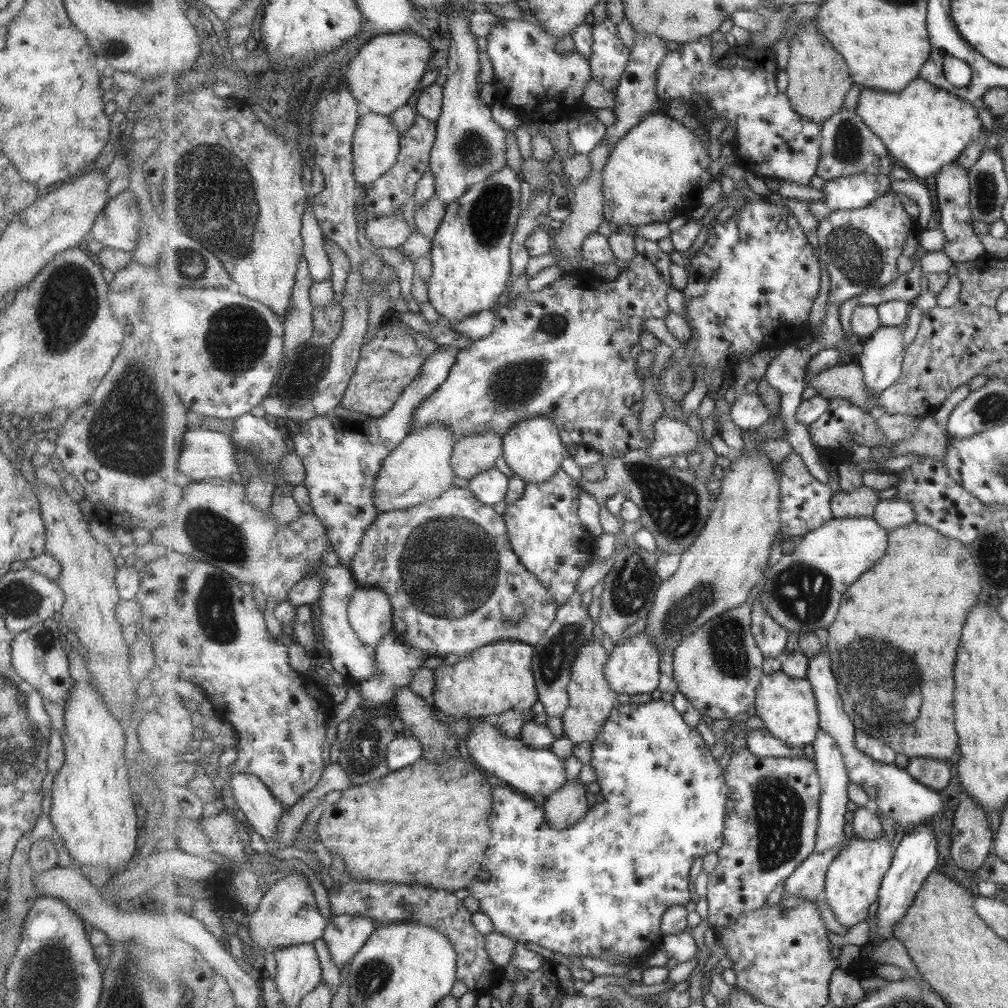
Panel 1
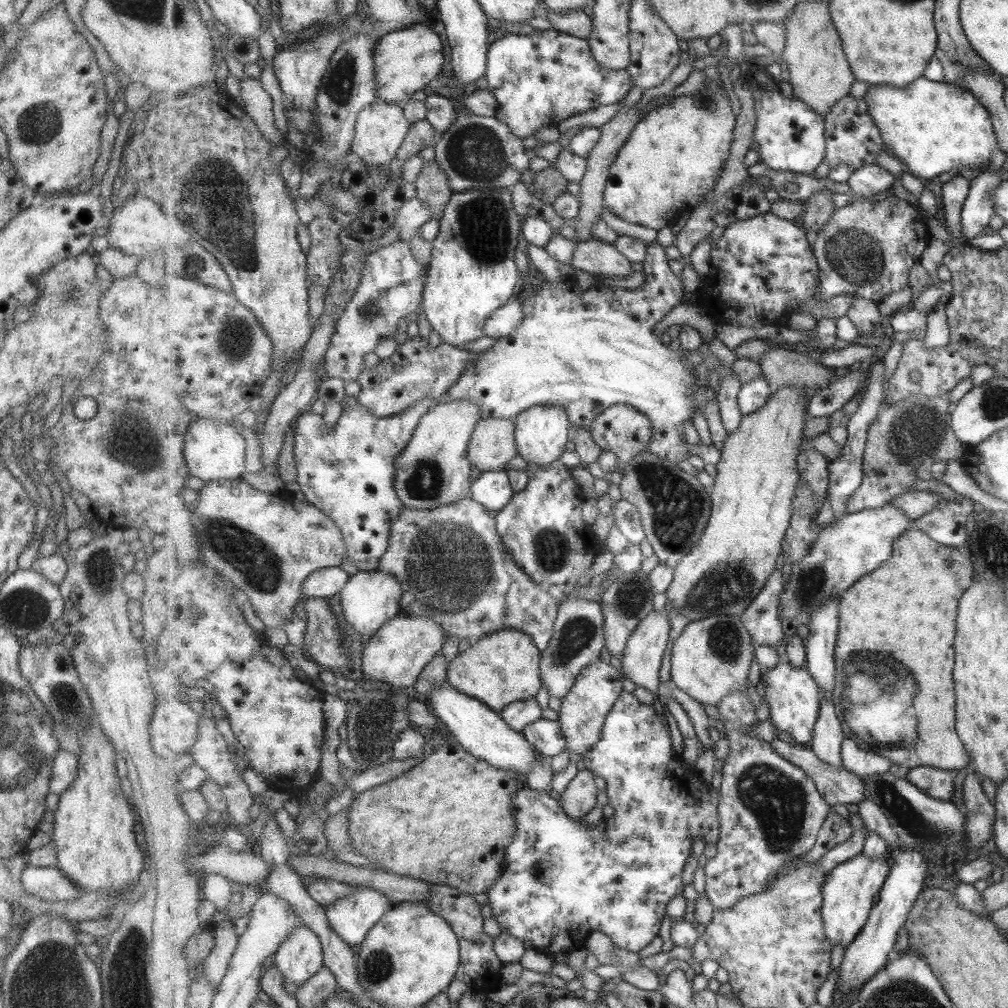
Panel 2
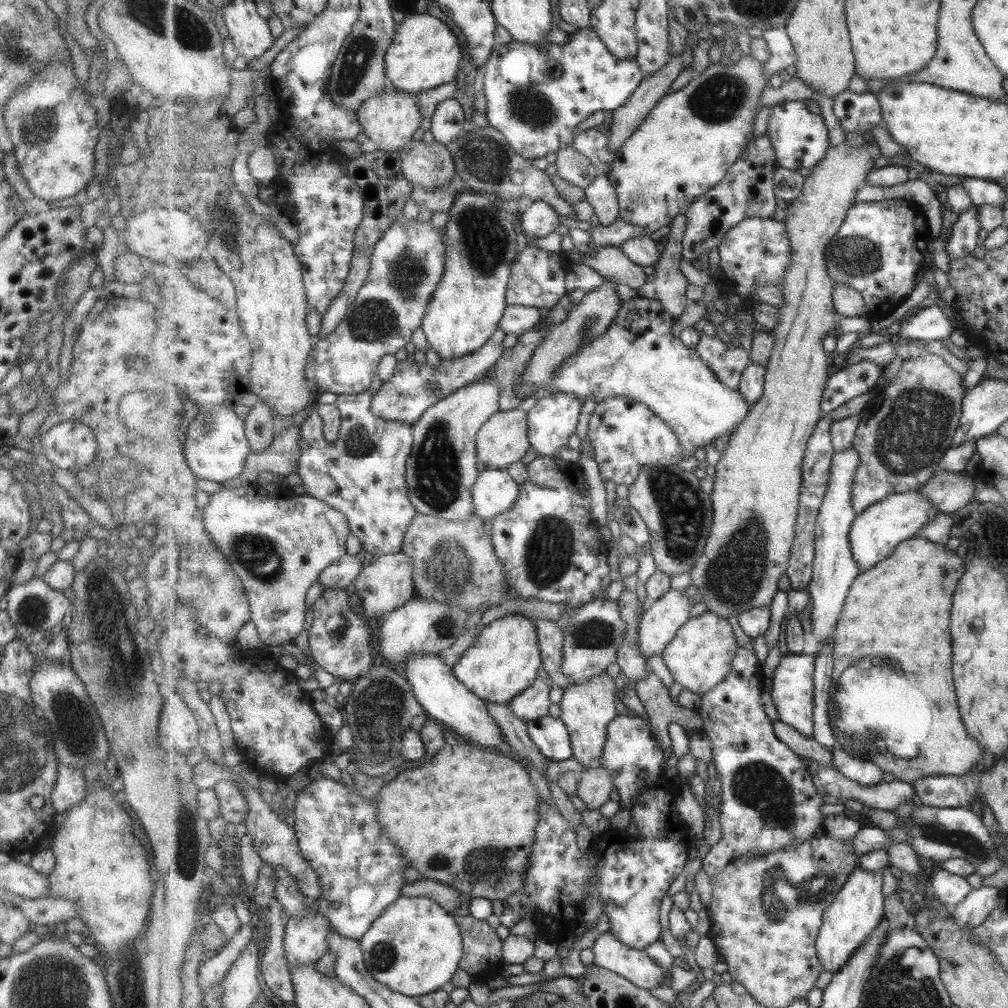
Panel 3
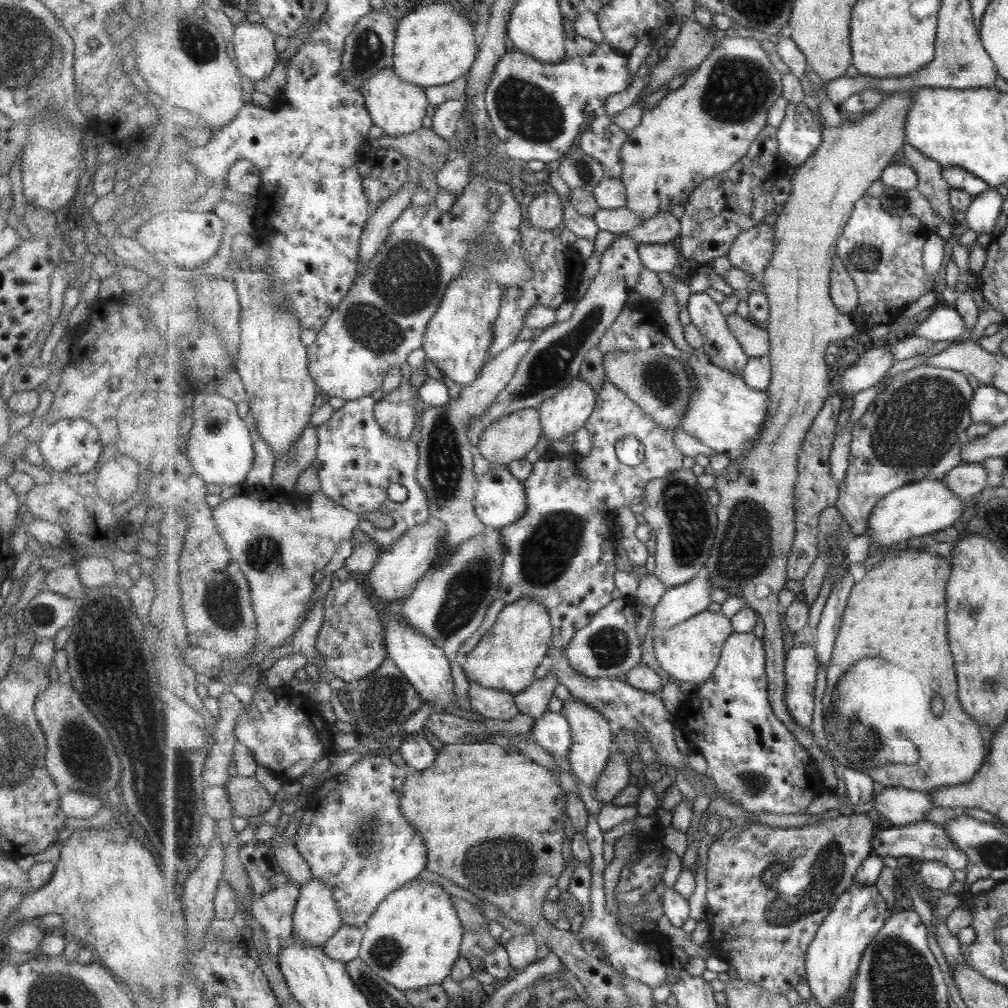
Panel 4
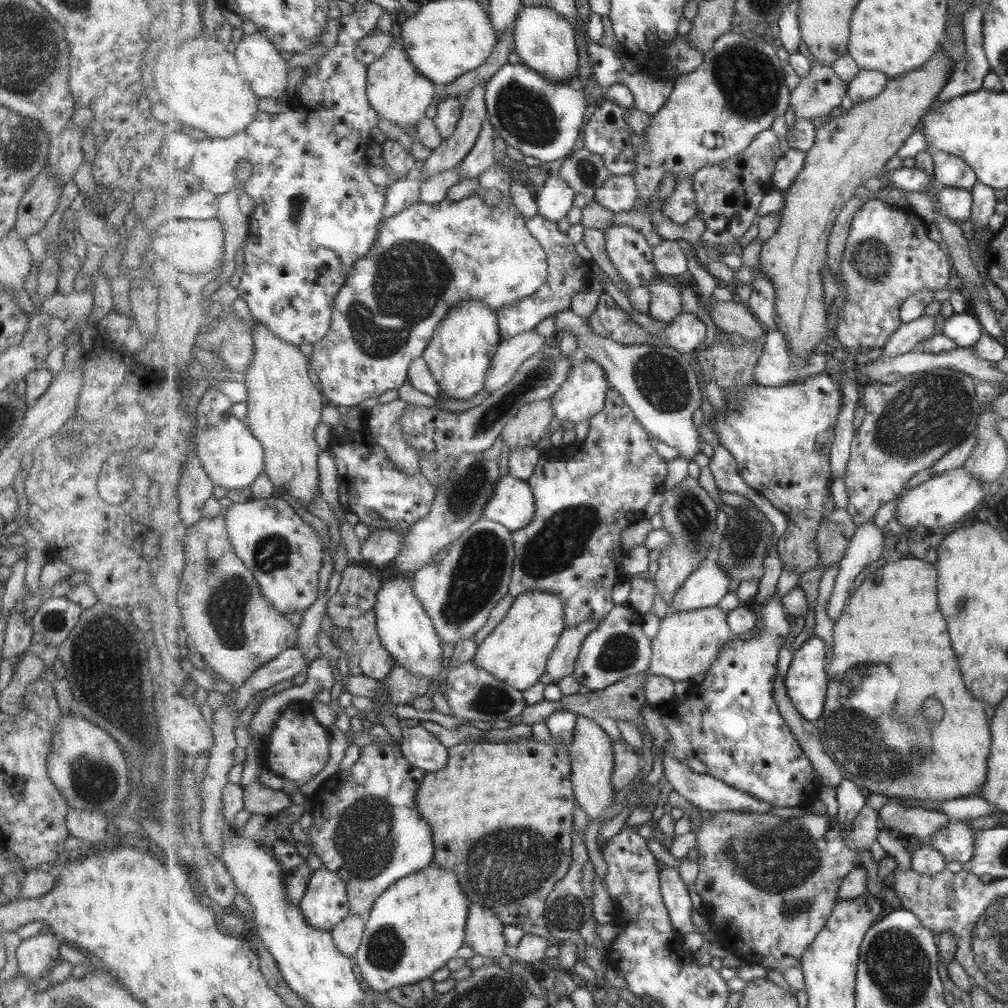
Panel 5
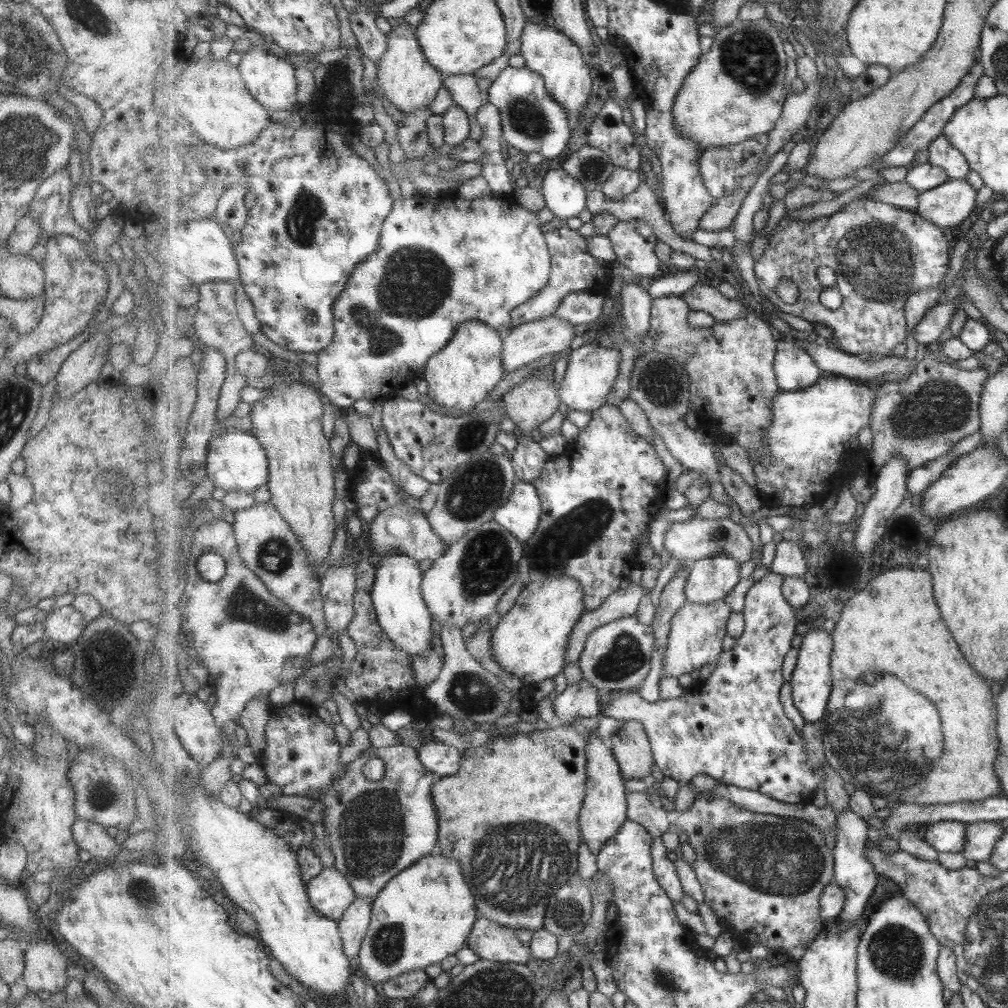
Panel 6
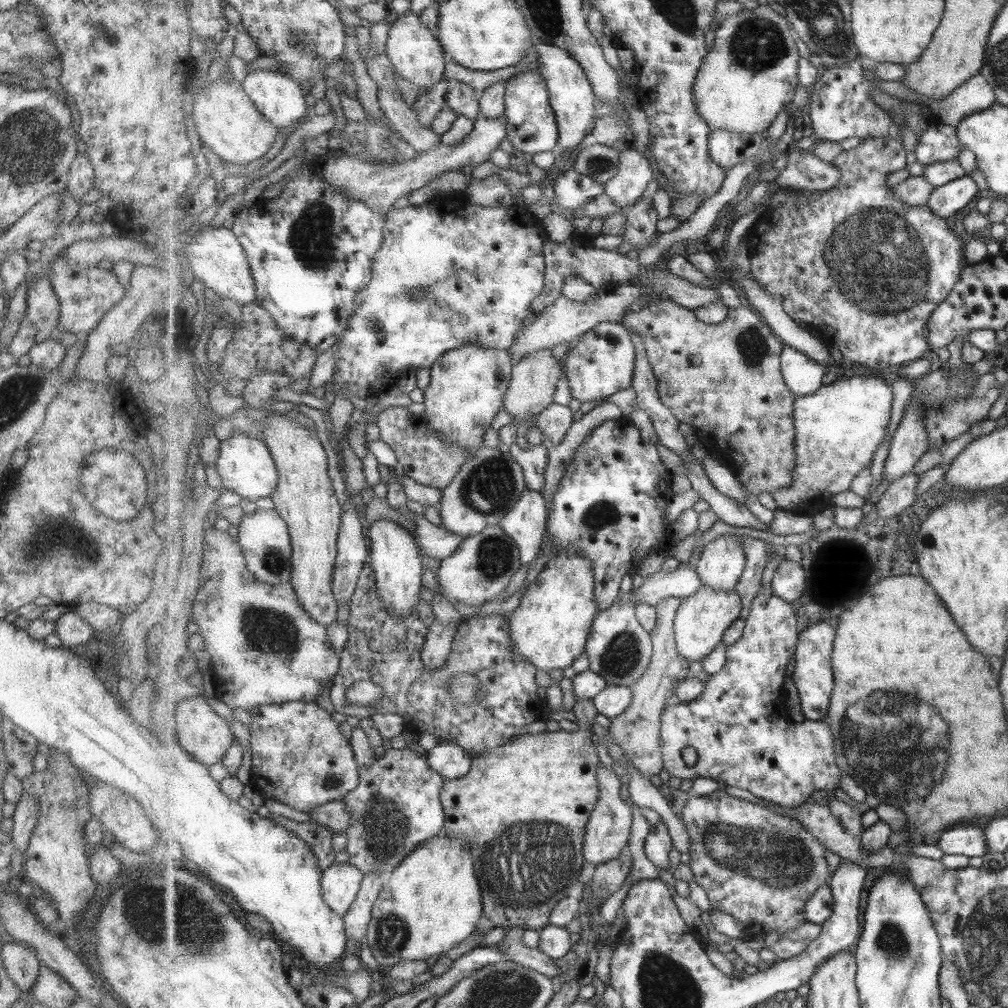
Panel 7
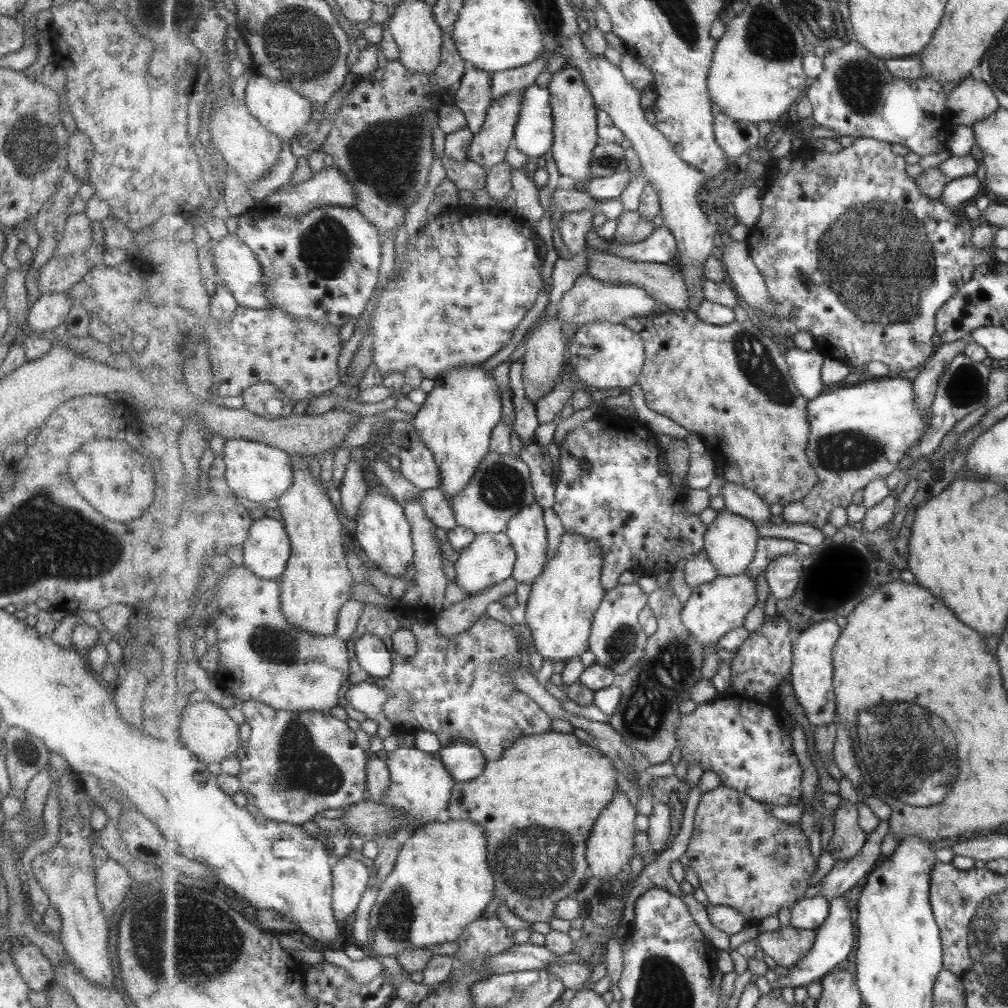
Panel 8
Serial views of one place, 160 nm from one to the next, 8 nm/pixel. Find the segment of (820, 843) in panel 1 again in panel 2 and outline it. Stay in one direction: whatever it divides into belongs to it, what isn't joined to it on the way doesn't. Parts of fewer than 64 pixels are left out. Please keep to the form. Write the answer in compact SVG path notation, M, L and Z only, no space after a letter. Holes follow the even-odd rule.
M822 697L819 718L813 730L812 749L823 762L842 768L844 766L842 746L846 739L846 732L836 711L833 699Z

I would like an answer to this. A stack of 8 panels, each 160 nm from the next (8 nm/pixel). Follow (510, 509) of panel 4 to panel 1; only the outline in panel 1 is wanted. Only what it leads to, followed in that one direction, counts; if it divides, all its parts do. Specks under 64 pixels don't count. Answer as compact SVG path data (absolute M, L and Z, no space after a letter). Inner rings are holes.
M495 467L474 476L469 480L467 486L474 492L480 502L493 506L507 498L510 476L505 476Z

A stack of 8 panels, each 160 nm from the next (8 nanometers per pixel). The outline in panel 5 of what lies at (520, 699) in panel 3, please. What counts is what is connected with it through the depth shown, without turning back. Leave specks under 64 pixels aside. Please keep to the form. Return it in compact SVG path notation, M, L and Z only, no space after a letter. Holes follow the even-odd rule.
M592 620L573 628L566 628L551 657L549 657L546 673L552 678L552 684L559 684L563 678L575 675L577 659L585 638L601 622Z

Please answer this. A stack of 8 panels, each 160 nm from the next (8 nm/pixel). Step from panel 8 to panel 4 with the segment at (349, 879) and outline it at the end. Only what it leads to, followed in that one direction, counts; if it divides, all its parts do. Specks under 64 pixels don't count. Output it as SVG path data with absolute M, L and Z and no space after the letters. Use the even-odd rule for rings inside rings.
M312 878L302 885L293 917L294 938L324 947L344 925L341 915L327 883Z

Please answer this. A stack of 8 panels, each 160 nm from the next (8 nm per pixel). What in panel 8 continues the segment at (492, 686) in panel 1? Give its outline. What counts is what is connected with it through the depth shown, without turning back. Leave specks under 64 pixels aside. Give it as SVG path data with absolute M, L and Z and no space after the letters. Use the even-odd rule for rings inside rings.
M566 533L563 536L558 555L547 562L543 574L532 586L532 593L525 609L525 622L532 633L536 653L551 662L567 663L590 651L592 624L600 609L607 590L603 587L603 568L605 557L597 541L589 540L579 534Z

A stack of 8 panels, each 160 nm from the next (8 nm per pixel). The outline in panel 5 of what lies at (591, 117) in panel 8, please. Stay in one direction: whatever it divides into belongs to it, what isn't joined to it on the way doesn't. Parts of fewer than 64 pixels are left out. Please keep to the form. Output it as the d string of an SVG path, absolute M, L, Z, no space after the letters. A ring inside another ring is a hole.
M524 6L518 14L515 28L515 52L521 62L545 75L553 84L569 82L579 66L575 28L565 16L546 6Z

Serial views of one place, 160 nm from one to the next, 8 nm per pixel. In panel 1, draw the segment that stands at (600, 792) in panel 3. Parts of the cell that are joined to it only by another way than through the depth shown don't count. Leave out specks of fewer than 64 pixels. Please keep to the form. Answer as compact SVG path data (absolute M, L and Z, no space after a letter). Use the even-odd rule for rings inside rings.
M570 780L562 790L559 790L544 803L544 818L555 830L567 830L577 823L588 813L590 809L587 802L586 784L577 780Z

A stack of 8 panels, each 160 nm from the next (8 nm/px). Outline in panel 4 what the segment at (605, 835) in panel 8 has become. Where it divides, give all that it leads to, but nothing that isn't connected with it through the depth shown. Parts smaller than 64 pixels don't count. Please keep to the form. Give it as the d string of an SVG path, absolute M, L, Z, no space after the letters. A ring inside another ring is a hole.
M573 696L563 702L561 713L570 722L572 728L572 745L568 757L571 772L593 792L614 749L615 733L612 731L612 722L601 714L601 711L594 709L594 706Z

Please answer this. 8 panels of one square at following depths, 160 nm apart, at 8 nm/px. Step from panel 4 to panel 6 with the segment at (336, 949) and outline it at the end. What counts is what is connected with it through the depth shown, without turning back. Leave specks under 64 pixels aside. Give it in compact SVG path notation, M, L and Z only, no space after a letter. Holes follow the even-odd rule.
M358 898L338 922L345 952L353 961L360 956L363 939L372 921L374 898Z

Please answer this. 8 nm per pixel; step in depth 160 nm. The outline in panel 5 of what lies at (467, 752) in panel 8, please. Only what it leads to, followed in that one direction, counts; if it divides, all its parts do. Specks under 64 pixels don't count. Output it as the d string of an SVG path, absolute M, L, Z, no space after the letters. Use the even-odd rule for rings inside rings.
M418 724L415 727L403 726L402 733L402 751L413 766L427 773L443 770L447 766L449 748L445 748L431 732Z

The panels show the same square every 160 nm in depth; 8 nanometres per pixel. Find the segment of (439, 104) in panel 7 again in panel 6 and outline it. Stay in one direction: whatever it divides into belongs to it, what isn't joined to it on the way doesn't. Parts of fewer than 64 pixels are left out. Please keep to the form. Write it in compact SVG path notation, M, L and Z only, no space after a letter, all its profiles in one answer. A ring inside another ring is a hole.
M431 105L404 114L402 124L399 124L398 137L407 159L423 159L432 149L427 121L433 115Z

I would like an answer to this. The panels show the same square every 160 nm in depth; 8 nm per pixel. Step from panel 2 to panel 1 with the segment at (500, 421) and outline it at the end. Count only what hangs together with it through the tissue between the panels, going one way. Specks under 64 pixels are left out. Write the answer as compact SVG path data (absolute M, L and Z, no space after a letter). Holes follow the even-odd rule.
M484 432L457 440L451 457L451 466L457 477L470 480L482 472L495 468L497 458L503 454L503 436L496 432Z

